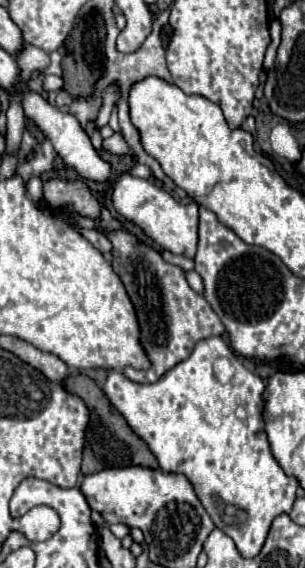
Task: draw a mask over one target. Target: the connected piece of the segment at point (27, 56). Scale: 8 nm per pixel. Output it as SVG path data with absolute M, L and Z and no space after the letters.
M26 44L18 54L18 66L20 66L20 78L26 82L34 70L44 70L50 64L50 58L44 50L38 50L36 46Z

